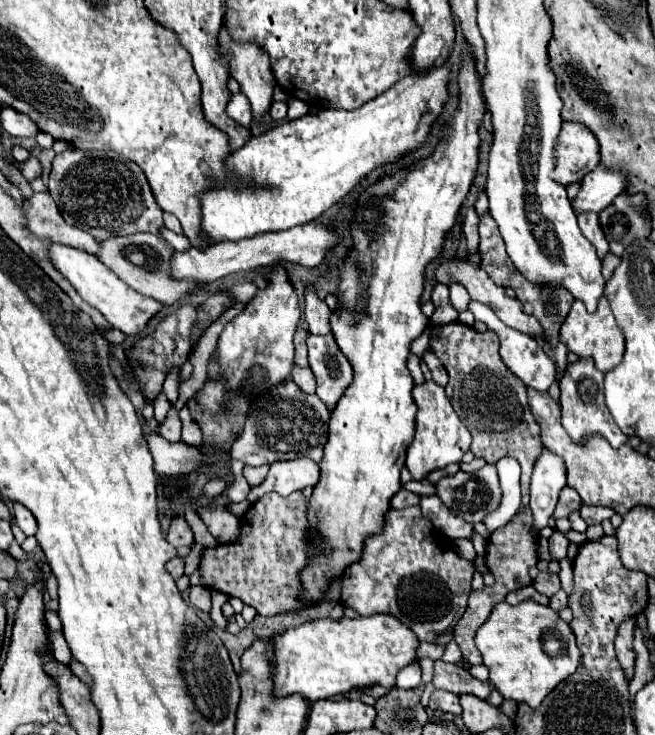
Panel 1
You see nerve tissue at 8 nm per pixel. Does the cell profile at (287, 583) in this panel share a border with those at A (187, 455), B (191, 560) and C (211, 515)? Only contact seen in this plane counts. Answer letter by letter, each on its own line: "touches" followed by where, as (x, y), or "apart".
A: apart
B: touches (199, 559)
C: touches (240, 535)

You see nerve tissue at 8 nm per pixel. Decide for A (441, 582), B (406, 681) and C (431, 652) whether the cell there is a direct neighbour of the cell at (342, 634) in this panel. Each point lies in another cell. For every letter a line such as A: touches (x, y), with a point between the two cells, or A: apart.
A: touches (397, 618)
B: touches (401, 670)
C: touches (417, 651)

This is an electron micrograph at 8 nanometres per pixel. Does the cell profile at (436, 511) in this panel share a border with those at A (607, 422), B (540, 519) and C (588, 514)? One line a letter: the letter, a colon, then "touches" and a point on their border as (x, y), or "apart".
A: apart
B: apart
C: apart

